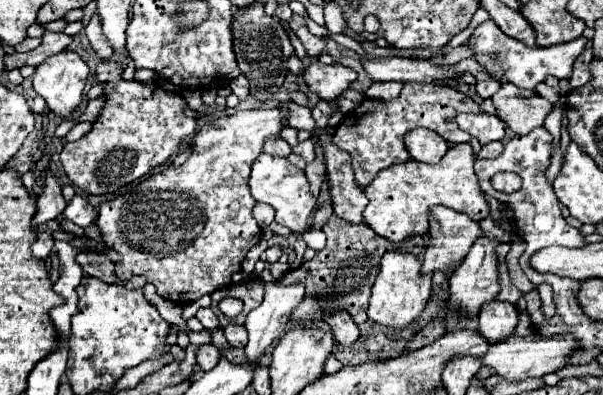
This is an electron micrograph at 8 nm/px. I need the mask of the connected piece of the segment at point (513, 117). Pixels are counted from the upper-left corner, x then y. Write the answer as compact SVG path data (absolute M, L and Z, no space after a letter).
M502 85L498 93L492 95L492 103L498 111L498 117L514 133L530 133L534 127L540 127L546 115L552 111L552 103L540 95L520 97L520 91L512 85Z

